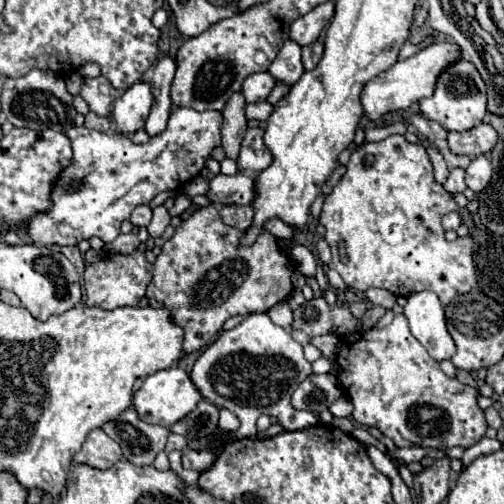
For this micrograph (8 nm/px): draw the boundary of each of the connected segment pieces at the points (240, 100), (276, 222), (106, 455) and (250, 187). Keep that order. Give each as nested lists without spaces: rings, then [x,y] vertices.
[[[234,93],[230,101],[226,103],[224,111],[224,125],[222,125],[222,149],[228,159],[238,159],[240,143],[244,139],[244,133],[248,129],[246,119],[246,101],[242,93]]]
[[[268,219],[268,221],[264,223],[264,227],[266,227],[272,235],[276,235],[278,239],[290,239],[290,237],[292,237],[292,229],[290,229],[284,221],[280,221],[280,219]]]
[[[102,429],[90,431],[82,449],[74,455],[76,463],[86,463],[96,469],[110,469],[120,459],[122,459],[120,445],[112,441]]]
[[[236,173],[232,177],[216,175],[210,179],[210,191],[206,193],[206,197],[212,203],[222,205],[250,205],[256,199],[256,185],[254,179],[244,173]]]

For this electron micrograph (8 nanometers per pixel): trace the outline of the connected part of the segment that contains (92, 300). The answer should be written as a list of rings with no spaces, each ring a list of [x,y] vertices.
[[[136,249],[134,253],[108,253],[92,265],[86,265],[84,271],[84,289],[86,289],[86,305],[100,309],[116,309],[126,305],[138,305],[138,301],[146,295],[146,287],[152,281],[152,263],[146,259],[144,251]]]

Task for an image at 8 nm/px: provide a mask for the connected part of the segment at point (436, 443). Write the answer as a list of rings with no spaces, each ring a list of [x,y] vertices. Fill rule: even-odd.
[[[396,315],[394,321],[384,329],[370,329],[364,333],[350,333],[342,339],[338,351],[338,381],[342,389],[354,403],[352,417],[356,423],[364,427],[378,427],[382,435],[390,437],[398,447],[404,443],[416,447],[432,447],[432,449],[452,449],[462,447],[468,449],[476,441],[486,435],[486,419],[484,411],[478,407],[476,389],[462,385],[458,379],[452,379],[440,371],[440,365],[428,355],[424,345],[410,333],[408,321],[404,315]]]

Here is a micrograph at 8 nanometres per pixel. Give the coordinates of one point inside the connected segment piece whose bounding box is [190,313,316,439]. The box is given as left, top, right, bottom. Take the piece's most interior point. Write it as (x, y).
(252, 370)

